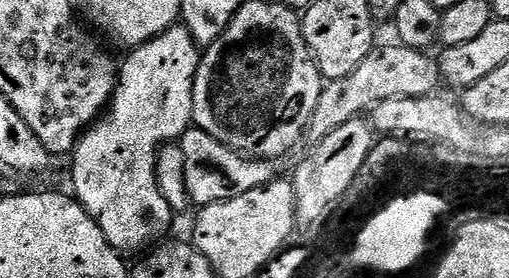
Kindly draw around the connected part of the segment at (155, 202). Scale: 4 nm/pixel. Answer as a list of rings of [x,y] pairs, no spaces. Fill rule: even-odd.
[[[184,26],[171,27],[154,40],[136,45],[130,52],[133,53],[126,58],[125,64],[123,60],[120,65],[117,88],[107,114],[81,133],[81,139],[71,153],[71,192],[97,223],[99,230],[103,230],[107,242],[116,252],[141,254],[170,235],[169,227],[175,219],[173,207],[159,190],[157,154],[162,144],[180,141],[182,134],[193,124],[193,79],[201,65],[202,53]]]

